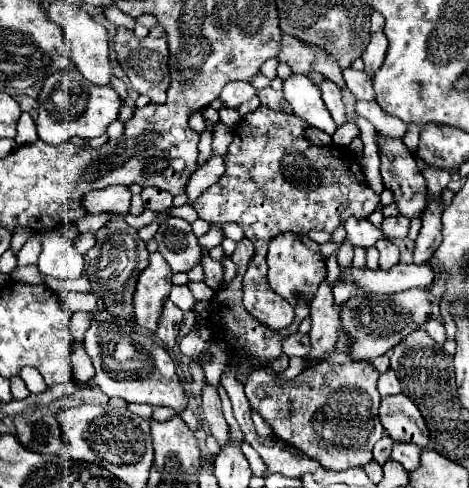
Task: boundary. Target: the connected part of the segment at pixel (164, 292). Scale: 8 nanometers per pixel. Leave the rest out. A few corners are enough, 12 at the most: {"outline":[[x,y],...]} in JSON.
{"outline":[[150,254],[134,292],[136,324],[156,332],[172,270]]}

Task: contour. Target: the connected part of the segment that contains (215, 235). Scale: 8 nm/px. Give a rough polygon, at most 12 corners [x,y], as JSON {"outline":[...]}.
{"outline":[[212,226],[199,243],[206,250],[220,245],[223,233]]}

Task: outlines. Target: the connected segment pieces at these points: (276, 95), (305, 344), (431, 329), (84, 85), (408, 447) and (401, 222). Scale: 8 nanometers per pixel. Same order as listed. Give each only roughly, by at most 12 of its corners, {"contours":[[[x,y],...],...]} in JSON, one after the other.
{"contours":[[[270,86],[258,90],[260,104],[280,110],[282,92]],[[292,334],[284,340],[284,354],[308,356],[308,334]],[[430,316],[424,324],[428,332],[440,346],[446,340],[444,324]],[[72,68],[48,76],[36,130],[48,144],[102,136],[118,118],[112,86]],[[394,444],[392,458],[408,472],[420,464],[422,448]],[[404,216],[384,218],[388,238],[404,238],[410,220]]]}

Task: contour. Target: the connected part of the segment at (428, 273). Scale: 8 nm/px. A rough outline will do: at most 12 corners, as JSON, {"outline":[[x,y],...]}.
{"outline":[[396,264],[388,272],[352,268],[342,280],[368,294],[428,288],[428,264]]}

